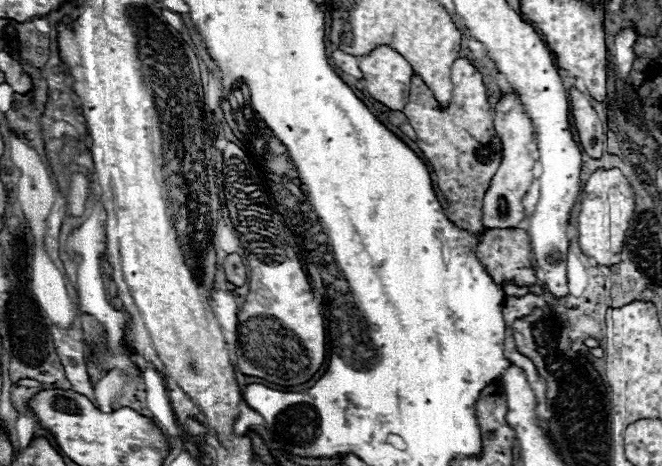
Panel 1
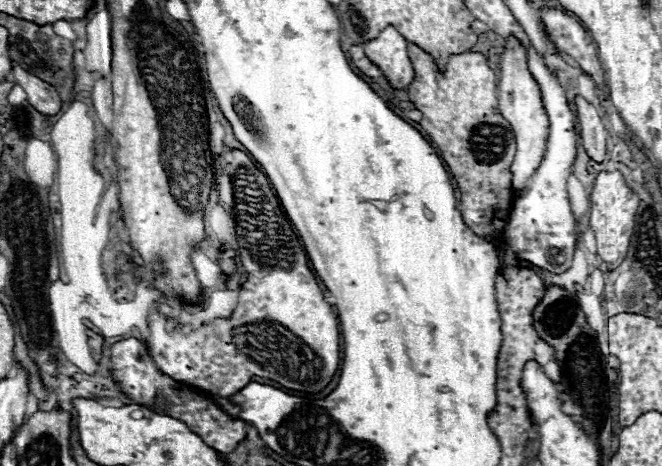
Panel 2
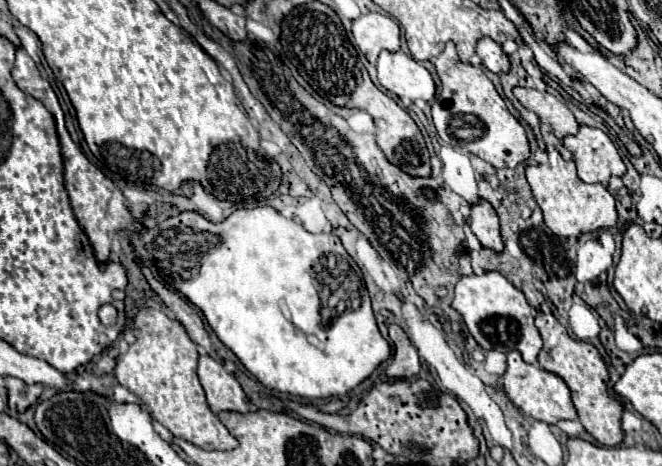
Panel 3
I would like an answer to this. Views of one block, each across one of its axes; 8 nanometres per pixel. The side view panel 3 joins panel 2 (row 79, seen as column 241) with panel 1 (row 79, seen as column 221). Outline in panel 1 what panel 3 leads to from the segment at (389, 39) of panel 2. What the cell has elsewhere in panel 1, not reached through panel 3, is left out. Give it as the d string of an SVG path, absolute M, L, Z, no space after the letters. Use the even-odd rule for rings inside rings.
M380 46L378 50L362 56L358 62L364 74L368 94L390 110L404 110L410 96L412 68L392 48Z

